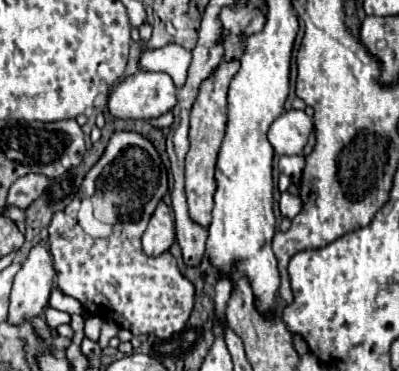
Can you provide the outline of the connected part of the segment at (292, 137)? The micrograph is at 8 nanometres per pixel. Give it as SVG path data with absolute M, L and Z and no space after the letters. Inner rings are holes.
M290 110L278 116L270 130L268 140L276 154L300 154L308 142L312 118L302 110Z

